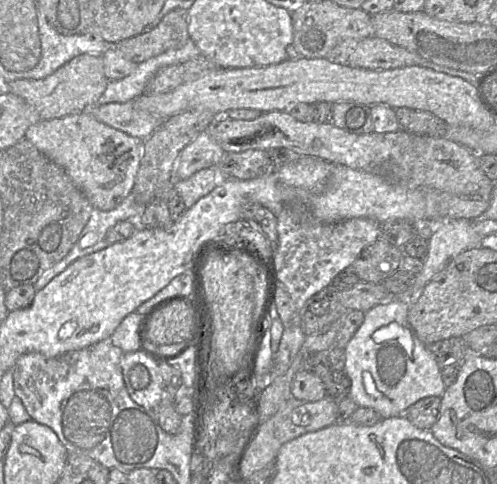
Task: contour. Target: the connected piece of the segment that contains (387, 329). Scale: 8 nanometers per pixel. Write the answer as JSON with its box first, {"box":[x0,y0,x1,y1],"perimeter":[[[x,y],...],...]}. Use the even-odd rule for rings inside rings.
{"box":[344,300,446,419],"perimeter":[[[399,300],[379,304],[365,312],[365,319],[346,345],[344,372],[351,380],[349,396],[359,407],[369,407],[380,414],[382,419],[403,415],[406,410],[426,397],[441,398],[446,386],[441,377],[440,364],[415,334],[408,322],[410,305]]]}

